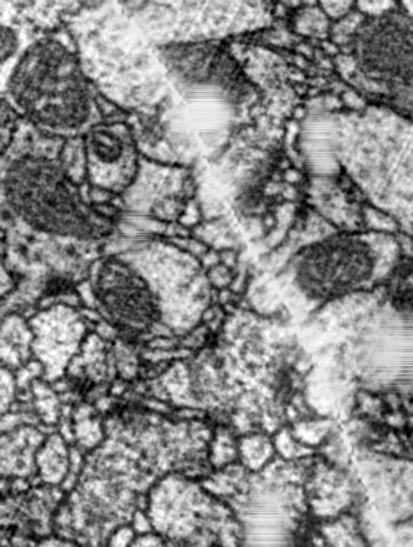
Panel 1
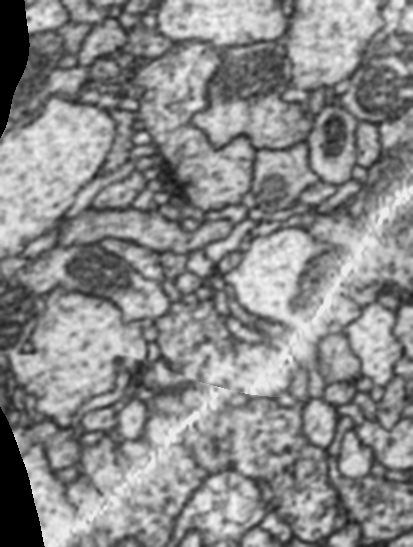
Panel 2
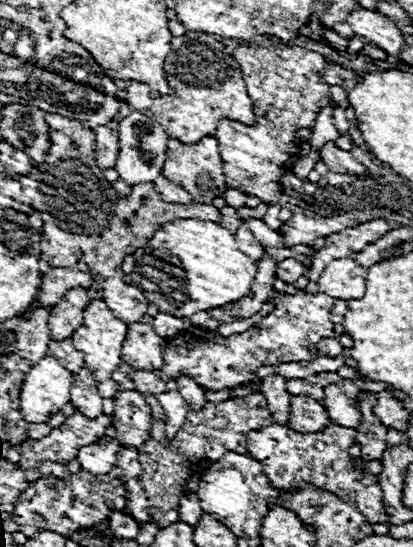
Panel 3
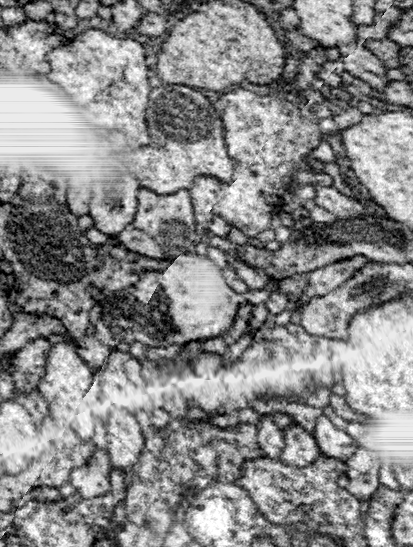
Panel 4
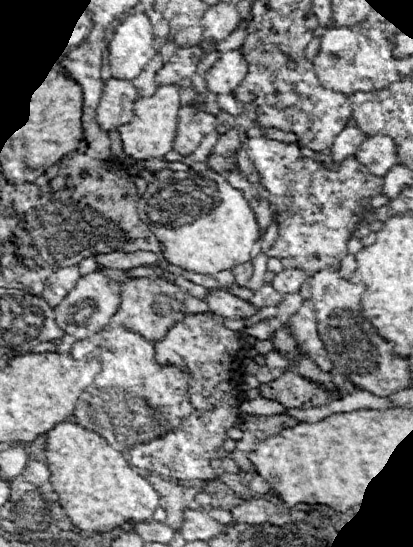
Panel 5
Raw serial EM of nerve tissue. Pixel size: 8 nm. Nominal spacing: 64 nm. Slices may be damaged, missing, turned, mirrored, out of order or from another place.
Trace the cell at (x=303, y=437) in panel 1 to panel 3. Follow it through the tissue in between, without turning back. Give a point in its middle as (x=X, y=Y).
(x=390, y=410)

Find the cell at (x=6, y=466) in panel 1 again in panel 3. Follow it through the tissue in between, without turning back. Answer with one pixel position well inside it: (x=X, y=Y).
(x=61, y=445)

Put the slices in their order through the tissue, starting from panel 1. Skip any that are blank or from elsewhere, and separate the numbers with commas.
1, 5, 2, 4, 3

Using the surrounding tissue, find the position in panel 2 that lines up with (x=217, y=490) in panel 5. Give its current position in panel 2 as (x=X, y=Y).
(x=120, y=73)

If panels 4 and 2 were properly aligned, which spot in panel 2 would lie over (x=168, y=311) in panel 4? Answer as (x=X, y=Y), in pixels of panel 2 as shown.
(x=301, y=285)

